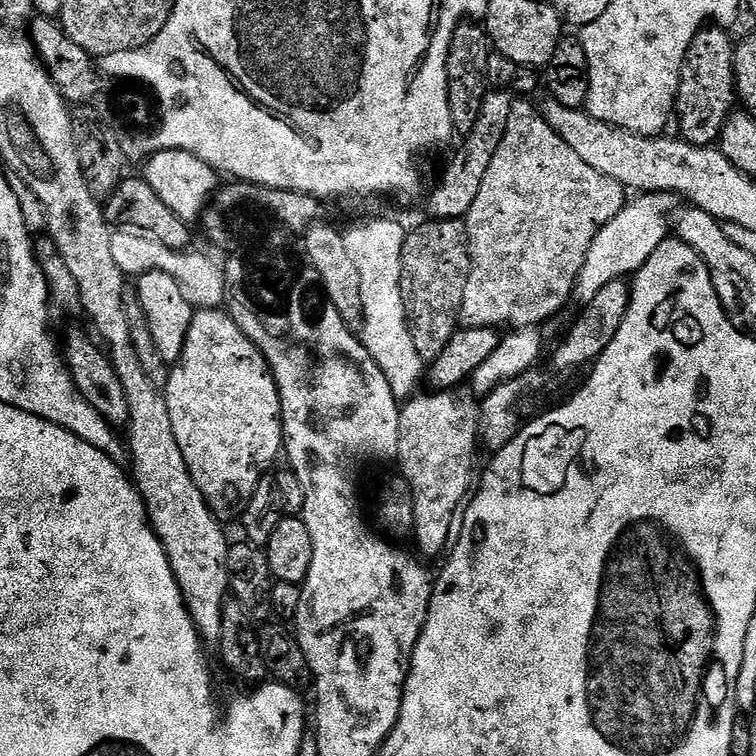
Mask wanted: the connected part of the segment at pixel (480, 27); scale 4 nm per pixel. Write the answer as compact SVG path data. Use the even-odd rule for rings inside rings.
M461 22L450 38L450 50L446 58L448 105L450 106L452 131L461 137L468 137L477 125L482 102L490 91L488 67L493 51L492 41L488 39L484 25L480 22Z

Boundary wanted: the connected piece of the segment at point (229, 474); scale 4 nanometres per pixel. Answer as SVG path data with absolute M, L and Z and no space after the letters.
M206 308L193 315L190 334L186 334L186 346L180 359L171 365L167 376L168 385L163 385L162 391L170 414L170 426L174 426L174 438L178 442L178 450L182 450L182 458L186 458L194 486L202 490L202 498L221 521L243 517L250 498L254 498L258 482L269 475L271 468L268 467L279 456L281 459L284 443L280 395L264 356L254 342L242 334L227 311Z

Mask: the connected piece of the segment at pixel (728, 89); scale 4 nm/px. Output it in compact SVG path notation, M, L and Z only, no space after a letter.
M705 26L694 37L681 66L680 89L674 109L675 123L680 123L679 139L696 148L715 145L738 104L734 74L734 40L720 26Z

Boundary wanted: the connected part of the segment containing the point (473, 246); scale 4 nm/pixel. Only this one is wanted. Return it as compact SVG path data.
M520 98L513 103L510 110L509 125L505 130L505 137L502 144L498 146L498 152L491 159L490 168L486 171L486 176L479 187L478 198L470 207L466 217L468 225L468 257L472 259L470 266L470 278L466 282L466 290L462 298L462 310L460 311L460 324L466 328L495 328L497 330L517 330L520 328L536 328L543 320L548 320L551 316L556 316L568 304L568 299L573 299L576 290L576 279L582 270L582 262L602 226L614 218L623 210L626 203L626 190L614 178L606 178L606 174L601 174L599 170L594 170L594 166L582 162L566 142L555 132L545 121L543 115L532 104L527 104L527 99Z

